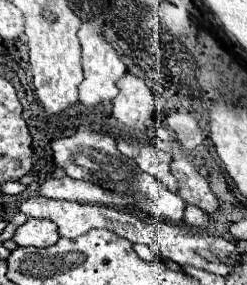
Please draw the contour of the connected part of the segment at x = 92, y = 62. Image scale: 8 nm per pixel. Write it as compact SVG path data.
M85 22L79 30L79 40L83 46L83 72L85 72L85 80L79 84L79 102L89 108L103 102L111 102L119 94L117 80L127 72L125 64L121 62L121 58L115 58L115 50L103 40L101 28L97 24Z

